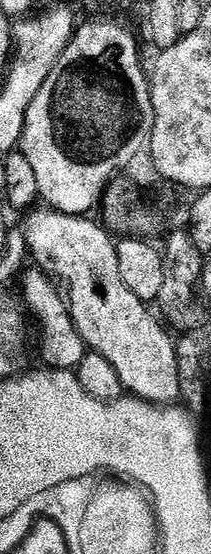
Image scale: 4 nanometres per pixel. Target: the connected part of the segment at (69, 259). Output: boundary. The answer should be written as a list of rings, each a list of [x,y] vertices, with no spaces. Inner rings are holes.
[[[53,208],[38,209],[31,209],[25,215],[26,226],[21,227],[26,238],[26,249],[33,265],[60,287],[75,332],[79,334],[85,349],[108,360],[108,364],[116,370],[116,376],[119,377],[122,389],[127,395],[155,404],[177,403],[181,390],[180,376],[177,374],[175,339],[156,317],[155,311],[142,302],[140,296],[133,294],[128,289],[128,284],[124,284],[124,279],[120,277],[120,262],[116,260],[118,247],[115,239],[110,239],[111,231],[105,225],[97,226],[90,218],[77,218],[79,215],[74,212]]]

